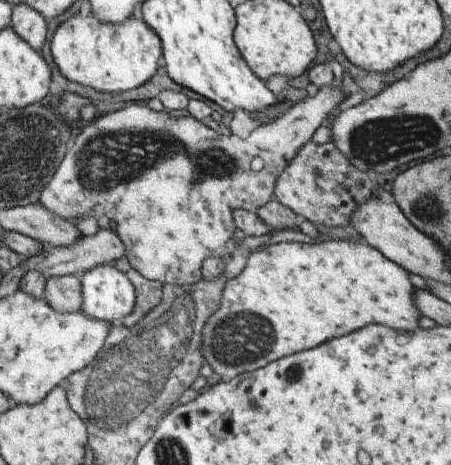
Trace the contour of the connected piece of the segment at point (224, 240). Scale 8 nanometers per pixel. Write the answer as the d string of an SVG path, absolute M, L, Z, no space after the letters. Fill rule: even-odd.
M343 83L341 86L321 86L319 92L315 96L305 97L300 102L297 102L292 107L285 105L285 113L281 117L269 122L268 124L259 125L249 136L240 137L234 134L223 135L216 132L202 123L200 120L193 118L193 116L175 116L165 111L154 111L149 106L139 106L132 104L117 110L109 112L104 116L99 114L91 122L82 123L77 129L77 134L73 138L75 144L73 148L69 148L67 156L61 161L61 166L57 168L55 176L43 188L43 192L39 198L38 203L43 206L47 212L51 212L53 216L59 216L63 220L79 220L83 216L99 216L105 215L110 221L115 221L117 224L117 234L121 238L121 242L125 245L126 257L129 260L131 269L137 270L143 278L147 280L161 282L162 285L170 284L171 286L189 287L190 284L197 284L202 278L203 263L208 258L225 259L230 252L231 244L233 243L233 235L236 228L235 220L233 218L234 212L238 209L247 210L247 212L256 213L259 208L269 204L275 196L275 181L279 174L295 160L297 152L311 141L313 134L317 128L324 124L327 117L338 108L341 102L345 100L345 88Z

